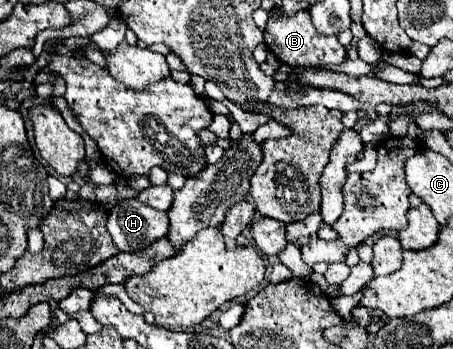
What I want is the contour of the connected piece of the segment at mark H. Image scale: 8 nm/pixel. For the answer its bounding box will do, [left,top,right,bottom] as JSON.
[107,199,169,253]

